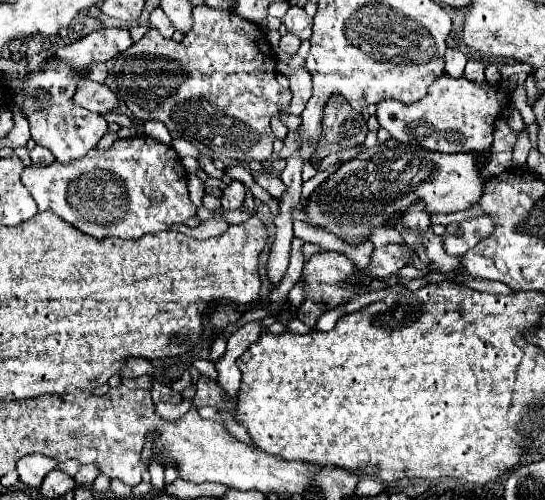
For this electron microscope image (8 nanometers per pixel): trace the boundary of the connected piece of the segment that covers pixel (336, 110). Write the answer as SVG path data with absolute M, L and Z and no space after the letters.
M331 96L323 112L323 136L315 144L315 162L325 156L359 146L365 140L367 124L359 112L355 112L343 96Z

